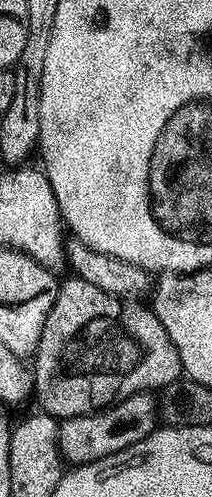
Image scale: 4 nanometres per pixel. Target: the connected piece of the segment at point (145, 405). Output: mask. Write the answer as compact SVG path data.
M138 392L130 398L116 402L114 406L108 406L106 410L64 419L59 426L61 456L69 464L94 462L123 448L131 448L131 444L143 440L152 430L158 429L158 426L158 399L152 393Z

